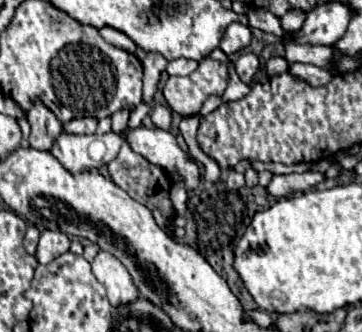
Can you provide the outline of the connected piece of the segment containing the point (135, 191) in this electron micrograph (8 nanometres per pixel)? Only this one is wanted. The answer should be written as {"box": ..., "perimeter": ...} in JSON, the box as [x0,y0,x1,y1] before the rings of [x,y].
{"box":[108,143,172,225],"perimeter":[[[126,143],[120,147],[120,153],[116,155],[114,161],[108,163],[108,171],[110,171],[110,177],[112,181],[124,189],[134,201],[142,203],[144,207],[148,207],[152,211],[152,217],[158,225],[166,225],[170,219],[172,219],[172,203],[168,199],[168,191],[170,191],[170,175],[162,169],[162,167],[156,167],[156,165],[150,165],[144,157],[138,157],[138,153],[134,153]]]}

